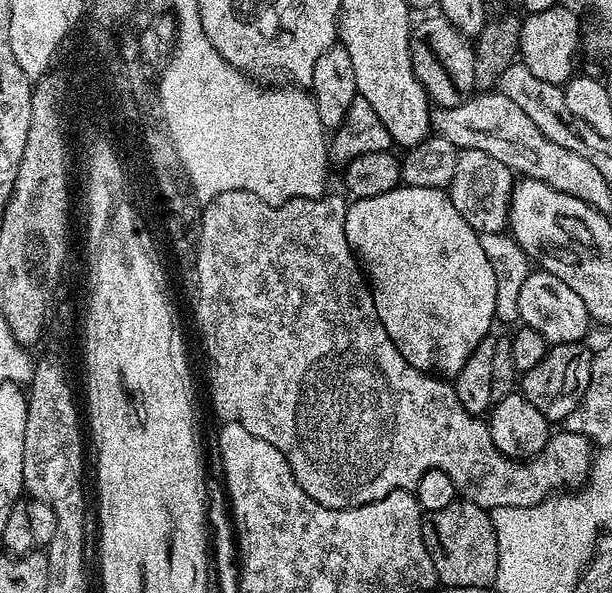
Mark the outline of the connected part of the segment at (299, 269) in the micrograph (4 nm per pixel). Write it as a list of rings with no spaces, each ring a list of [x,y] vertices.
[[[226,190],[203,205],[198,216],[200,234],[196,236],[194,310],[206,352],[216,368],[212,372],[210,394],[214,410],[222,418],[221,421],[245,426],[250,434],[274,446],[286,458],[302,490],[306,490],[306,494],[314,498],[314,502],[327,508],[357,508],[360,504],[369,504],[397,490],[415,489],[422,474],[435,468],[450,474],[457,493],[463,499],[489,510],[502,506],[529,508],[561,490],[579,489],[587,481],[588,472],[592,468],[594,445],[591,440],[567,430],[553,431],[540,455],[530,460],[511,460],[494,446],[487,423],[481,417],[471,416],[462,402],[458,402],[455,387],[447,379],[419,372],[417,368],[410,366],[410,362],[406,362],[406,358],[402,358],[399,348],[394,346],[394,342],[390,342],[389,334],[378,318],[371,287],[349,246],[346,238],[348,204],[345,197],[340,196],[325,194],[316,198],[294,198],[284,204],[271,204],[262,202],[258,194],[250,194],[246,190]]]

